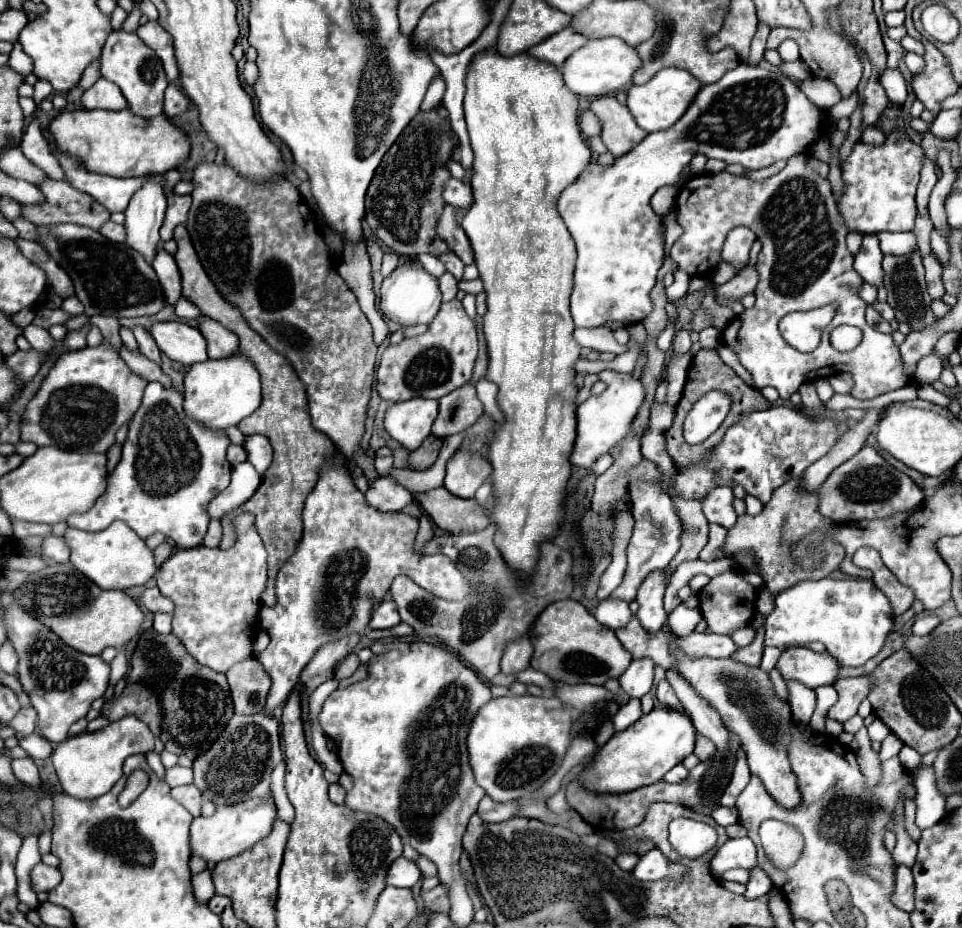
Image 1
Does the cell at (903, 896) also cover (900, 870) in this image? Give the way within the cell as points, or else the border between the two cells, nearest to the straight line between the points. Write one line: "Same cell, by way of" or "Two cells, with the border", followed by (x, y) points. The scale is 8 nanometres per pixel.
Same cell, by way of (901, 885)

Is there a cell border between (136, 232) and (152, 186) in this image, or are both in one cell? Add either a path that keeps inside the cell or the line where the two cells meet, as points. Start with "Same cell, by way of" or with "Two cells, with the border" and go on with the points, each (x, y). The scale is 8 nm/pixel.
Same cell, by way of (147, 209)

